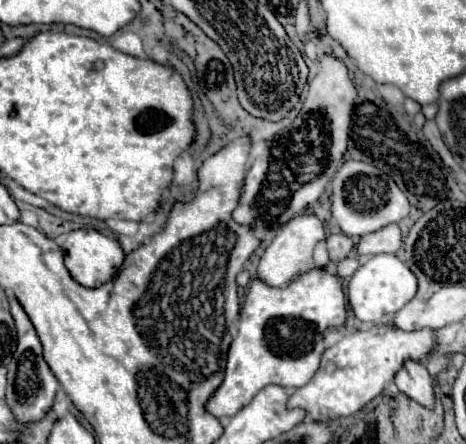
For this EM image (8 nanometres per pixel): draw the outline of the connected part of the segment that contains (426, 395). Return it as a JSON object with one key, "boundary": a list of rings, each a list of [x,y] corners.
{"boundary":[[[406,360],[400,372],[396,372],[394,376],[394,384],[398,386],[398,390],[402,390],[404,394],[408,394],[412,400],[420,402],[426,408],[434,406],[432,382],[434,380],[428,374],[428,370],[416,360]]]}

